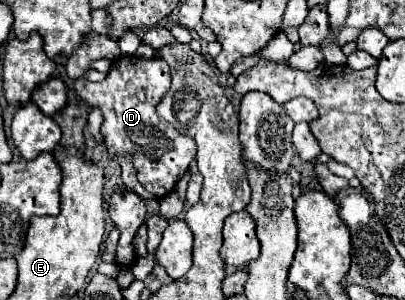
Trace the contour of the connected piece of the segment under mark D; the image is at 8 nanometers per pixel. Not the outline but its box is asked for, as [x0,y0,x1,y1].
[74,56,196,198]

